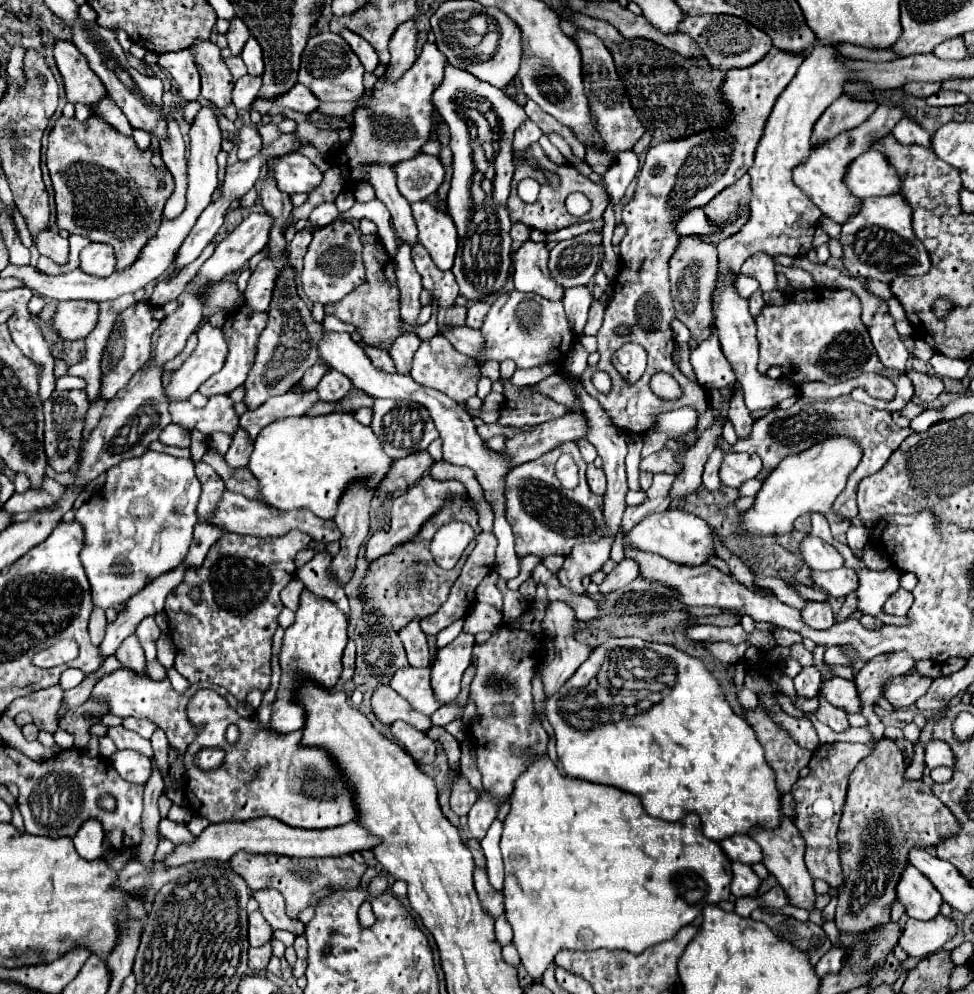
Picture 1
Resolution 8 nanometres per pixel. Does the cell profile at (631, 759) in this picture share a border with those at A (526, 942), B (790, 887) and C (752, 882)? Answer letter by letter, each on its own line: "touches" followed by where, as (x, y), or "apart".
A: touches (643, 805)
B: touches (768, 830)
C: apart

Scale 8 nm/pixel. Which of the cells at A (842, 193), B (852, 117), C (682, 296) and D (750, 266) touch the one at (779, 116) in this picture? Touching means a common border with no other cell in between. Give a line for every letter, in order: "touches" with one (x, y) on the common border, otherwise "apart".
A: touches (801, 188)
B: touches (819, 117)
C: touches (718, 255)
D: touches (753, 255)

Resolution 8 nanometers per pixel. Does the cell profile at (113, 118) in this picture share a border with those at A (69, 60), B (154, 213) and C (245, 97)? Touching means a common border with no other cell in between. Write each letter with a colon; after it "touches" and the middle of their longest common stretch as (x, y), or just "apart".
A: touches (98, 102)
B: touches (111, 125)
C: apart

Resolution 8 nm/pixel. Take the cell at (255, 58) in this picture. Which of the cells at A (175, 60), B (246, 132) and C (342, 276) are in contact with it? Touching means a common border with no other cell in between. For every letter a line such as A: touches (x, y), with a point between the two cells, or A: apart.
A: apart
B: apart
C: apart

